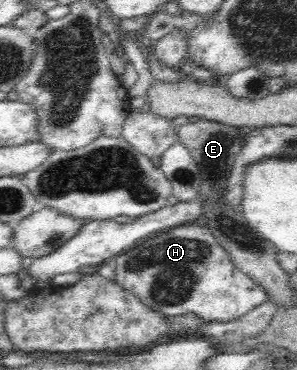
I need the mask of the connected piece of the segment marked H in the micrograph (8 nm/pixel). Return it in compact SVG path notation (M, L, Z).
M202 223L177 226L131 248L116 258L115 281L130 291L144 306L165 316L196 314L205 322L234 320L267 300L266 291L250 277L238 271L230 255L220 246L212 231Z

